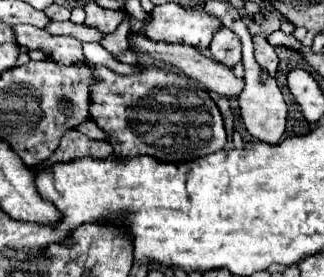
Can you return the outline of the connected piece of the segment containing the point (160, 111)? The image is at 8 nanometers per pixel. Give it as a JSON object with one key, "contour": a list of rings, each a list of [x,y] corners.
{"contour":[[[90,64],[90,66],[100,78],[100,82],[94,86],[94,92],[92,92],[94,100],[90,104],[90,116],[104,132],[110,134],[110,142],[114,144],[114,154],[118,158],[150,154],[164,162],[186,162],[186,160],[194,160],[198,156],[206,156],[224,148],[226,132],[224,132],[222,116],[210,96],[198,96],[204,90],[202,84],[174,72],[154,68],[154,66],[144,66],[142,74],[136,74],[130,78],[114,74],[106,66],[96,66],[96,64]]]}

